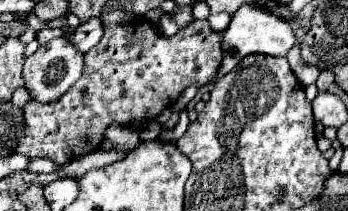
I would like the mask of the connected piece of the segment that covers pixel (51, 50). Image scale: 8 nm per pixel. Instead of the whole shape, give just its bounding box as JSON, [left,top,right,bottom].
[24,37,82,103]

